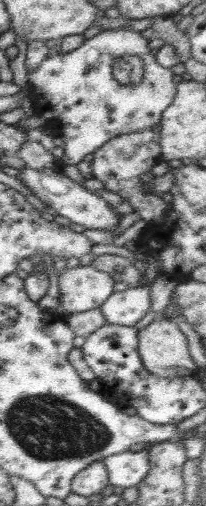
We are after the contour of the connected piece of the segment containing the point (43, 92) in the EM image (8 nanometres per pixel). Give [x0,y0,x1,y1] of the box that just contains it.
[28,29,178,166]

